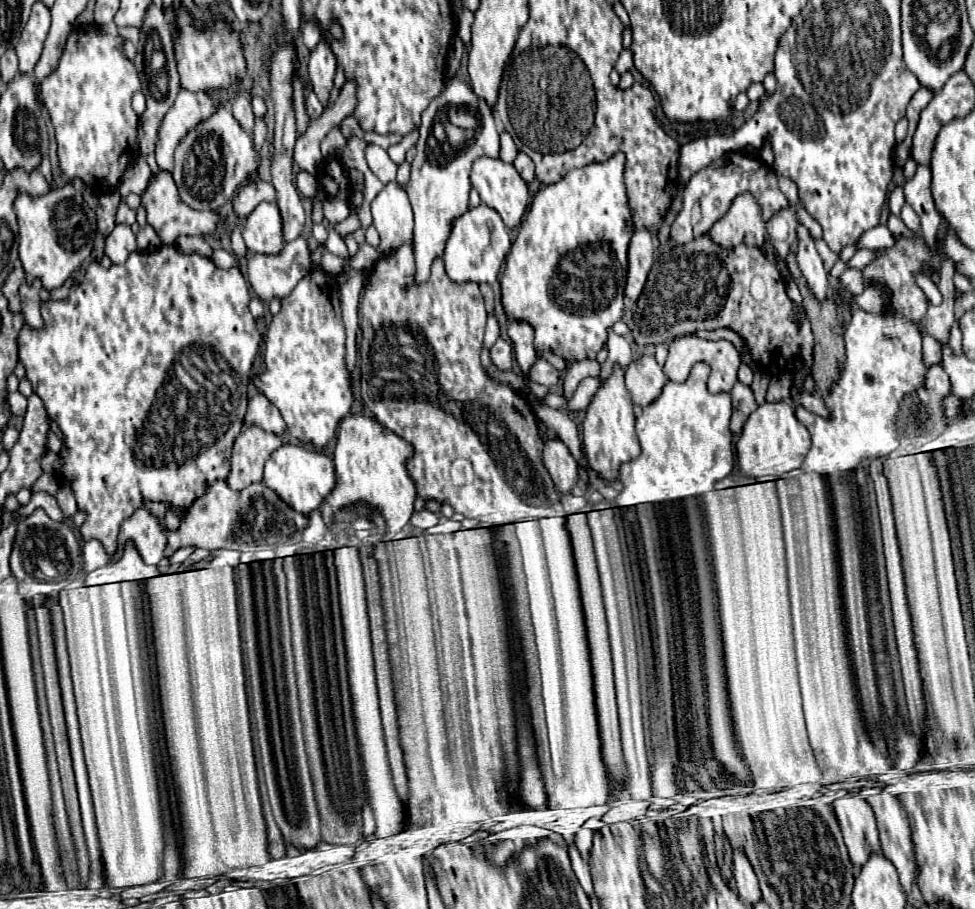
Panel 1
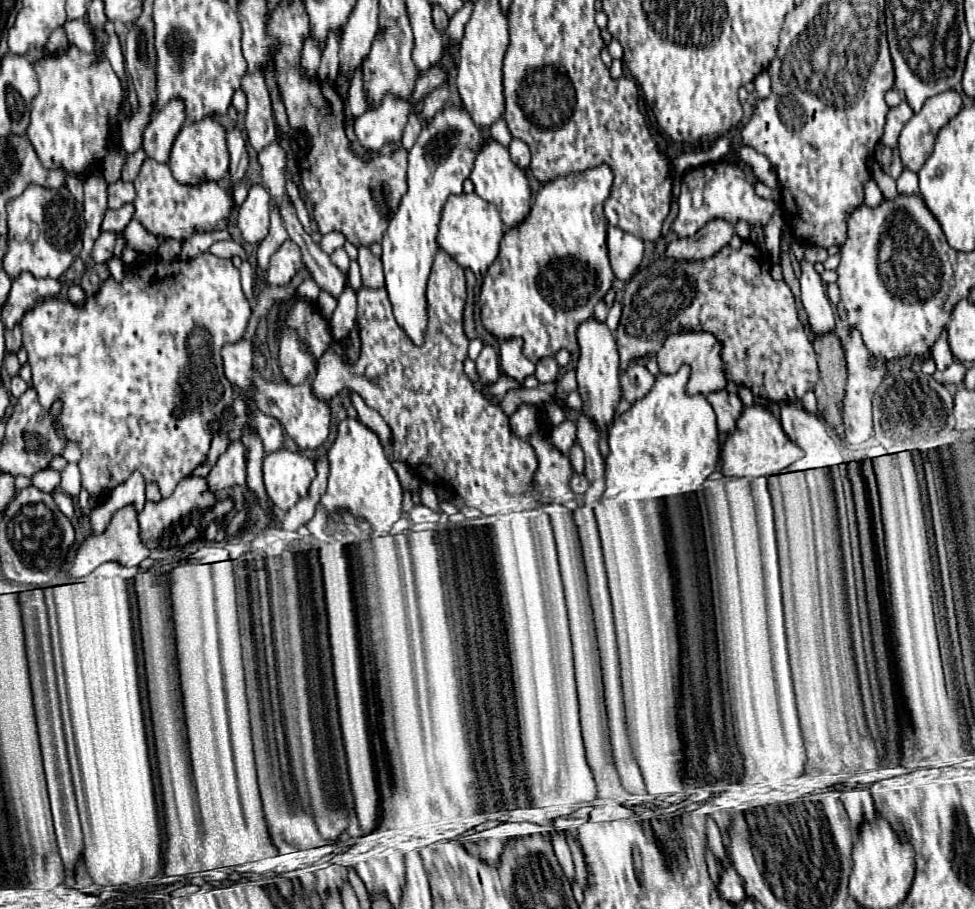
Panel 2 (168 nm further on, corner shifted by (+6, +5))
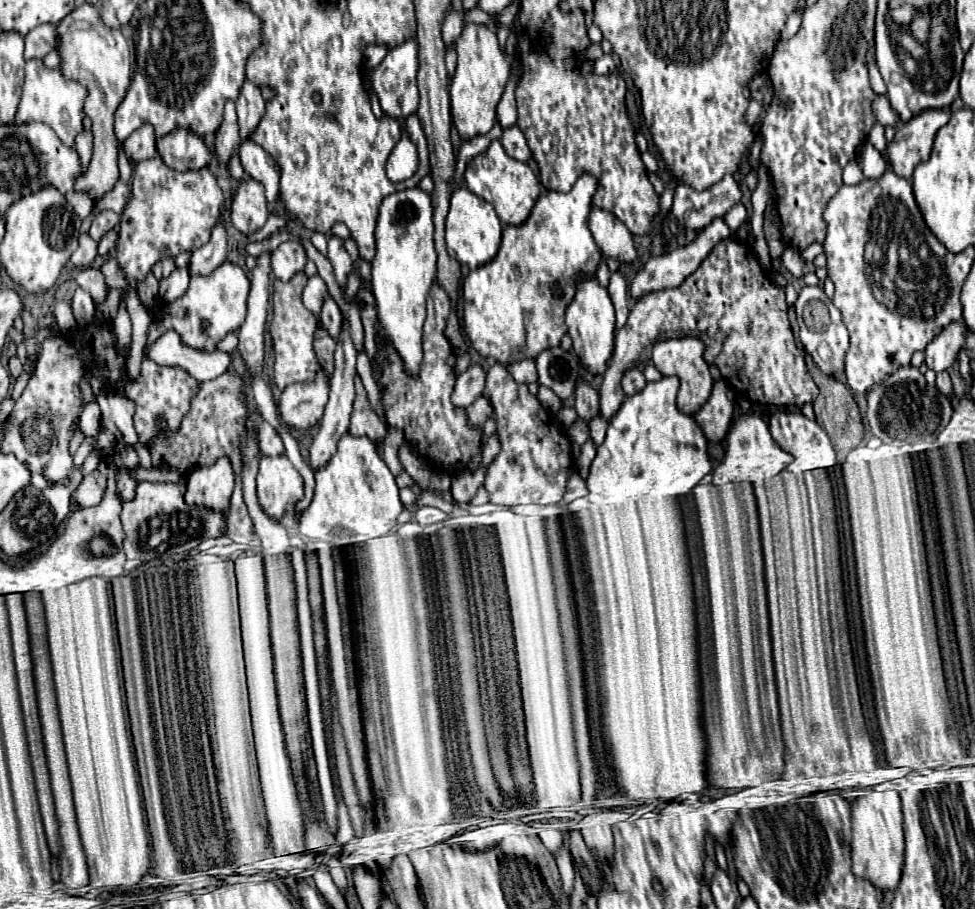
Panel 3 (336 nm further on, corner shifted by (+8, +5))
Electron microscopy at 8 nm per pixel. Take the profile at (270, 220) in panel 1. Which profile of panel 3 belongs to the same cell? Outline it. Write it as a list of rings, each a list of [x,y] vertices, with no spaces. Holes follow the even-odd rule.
[[[249,178],[241,182],[231,204],[231,222],[241,234],[253,234],[267,222],[269,208],[263,186]]]

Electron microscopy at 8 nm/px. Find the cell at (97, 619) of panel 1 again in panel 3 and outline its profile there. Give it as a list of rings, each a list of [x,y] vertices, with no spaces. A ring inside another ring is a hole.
[[[87,578],[77,584],[63,586],[59,590],[43,592],[49,650],[53,662],[57,704],[61,714],[67,764],[73,784],[73,798],[77,810],[77,824],[83,842],[83,854],[87,862],[87,874],[91,890],[113,893],[119,888],[129,890],[149,872],[149,836],[145,828],[141,796],[137,788],[135,762],[131,754],[129,728],[125,718],[125,702],[121,692],[119,656],[117,656],[117,632],[109,596],[109,582],[105,578]]]

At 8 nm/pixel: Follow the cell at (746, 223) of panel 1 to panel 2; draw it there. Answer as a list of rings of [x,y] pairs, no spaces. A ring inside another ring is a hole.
[[[715,218],[707,222],[701,230],[697,230],[695,236],[671,242],[665,250],[665,258],[671,258],[671,256],[677,260],[709,258],[717,254],[723,246],[727,246],[733,234],[735,234],[735,228],[731,222],[725,222],[723,218]]]

